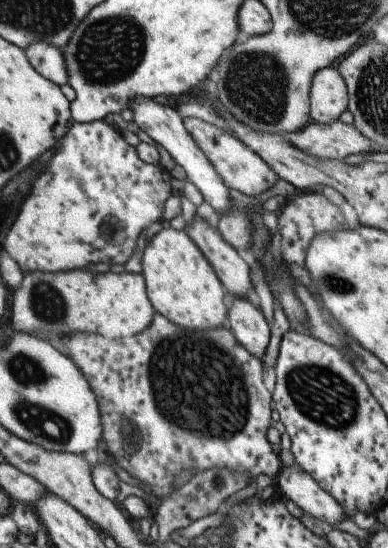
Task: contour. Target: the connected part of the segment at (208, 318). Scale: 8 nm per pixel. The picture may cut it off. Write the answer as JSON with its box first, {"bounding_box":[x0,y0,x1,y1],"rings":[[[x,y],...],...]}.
{"bounding_box":[140,227,227,330],"rings":[[[162,227],[150,240],[145,241],[140,274],[152,308],[182,330],[225,326],[222,323],[227,311],[225,290],[209,262],[183,230]]]}

